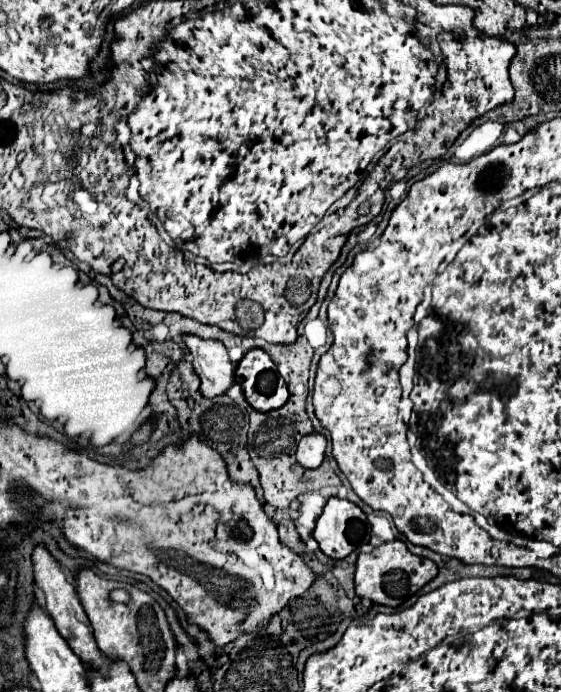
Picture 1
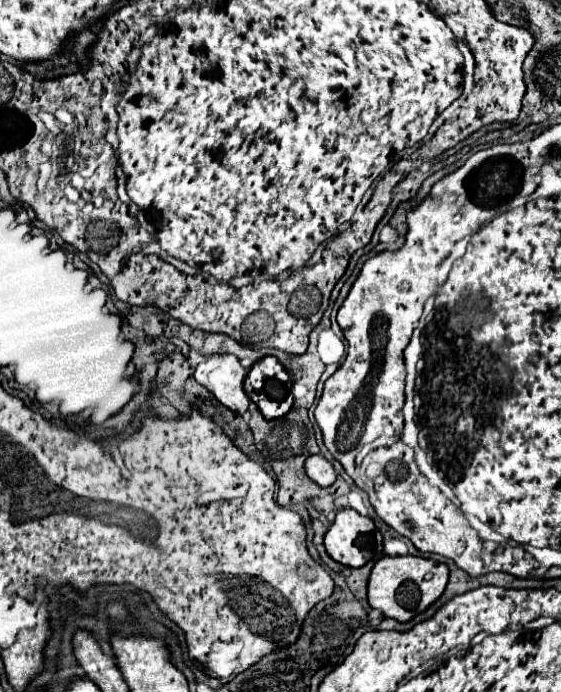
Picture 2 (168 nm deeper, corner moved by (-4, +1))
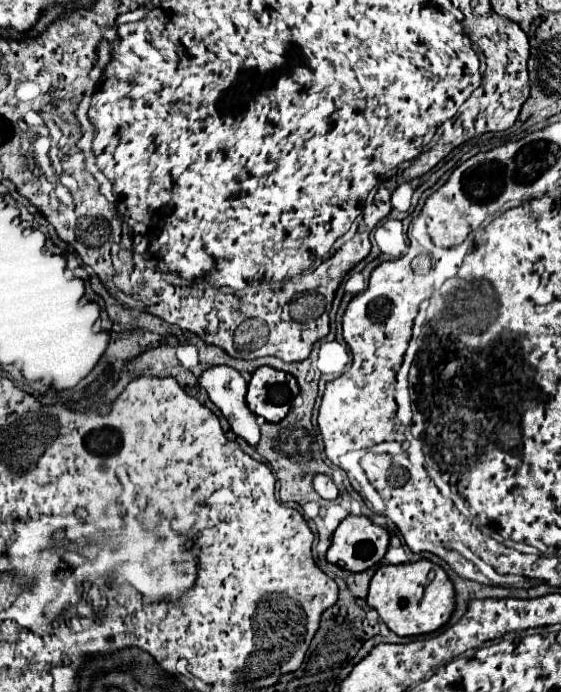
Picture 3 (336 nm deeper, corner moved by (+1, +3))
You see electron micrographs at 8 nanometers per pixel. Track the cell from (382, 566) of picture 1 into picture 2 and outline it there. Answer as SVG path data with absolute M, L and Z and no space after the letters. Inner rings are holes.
M384 556L372 568L368 582L368 604L370 608L380 610L386 618L410 622L414 616L428 610L442 596L446 584L448 584L446 564L420 556Z

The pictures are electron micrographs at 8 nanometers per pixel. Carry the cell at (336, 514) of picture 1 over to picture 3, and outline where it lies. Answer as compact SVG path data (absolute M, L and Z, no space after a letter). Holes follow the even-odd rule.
M347 516L333 532L327 560L349 572L363 572L379 564L387 552L389 534L367 516Z

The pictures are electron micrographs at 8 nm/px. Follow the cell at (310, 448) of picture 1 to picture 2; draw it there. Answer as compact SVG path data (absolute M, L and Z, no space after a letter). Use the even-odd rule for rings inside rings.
M322 454L308 456L306 474L322 488L328 488L328 486L332 486L336 482L336 472L334 472L332 464Z

